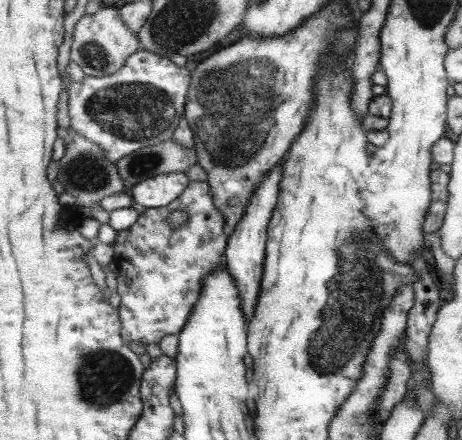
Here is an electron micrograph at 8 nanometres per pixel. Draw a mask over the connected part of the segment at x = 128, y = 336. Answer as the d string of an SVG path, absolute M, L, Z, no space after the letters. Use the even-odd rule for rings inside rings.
M194 181L186 187L179 199L166 207L147 209L139 215L134 227L119 232L118 241L114 245L114 262L120 268L116 278L117 292L122 296L120 310L126 344L159 344L164 336L178 335L185 328L201 298L202 280L212 274L212 270L218 270L224 265L225 249L229 243L229 235L224 229L225 216L214 204L208 182ZM177 211L184 212L188 221L184 221L179 228L173 228L168 218Z

